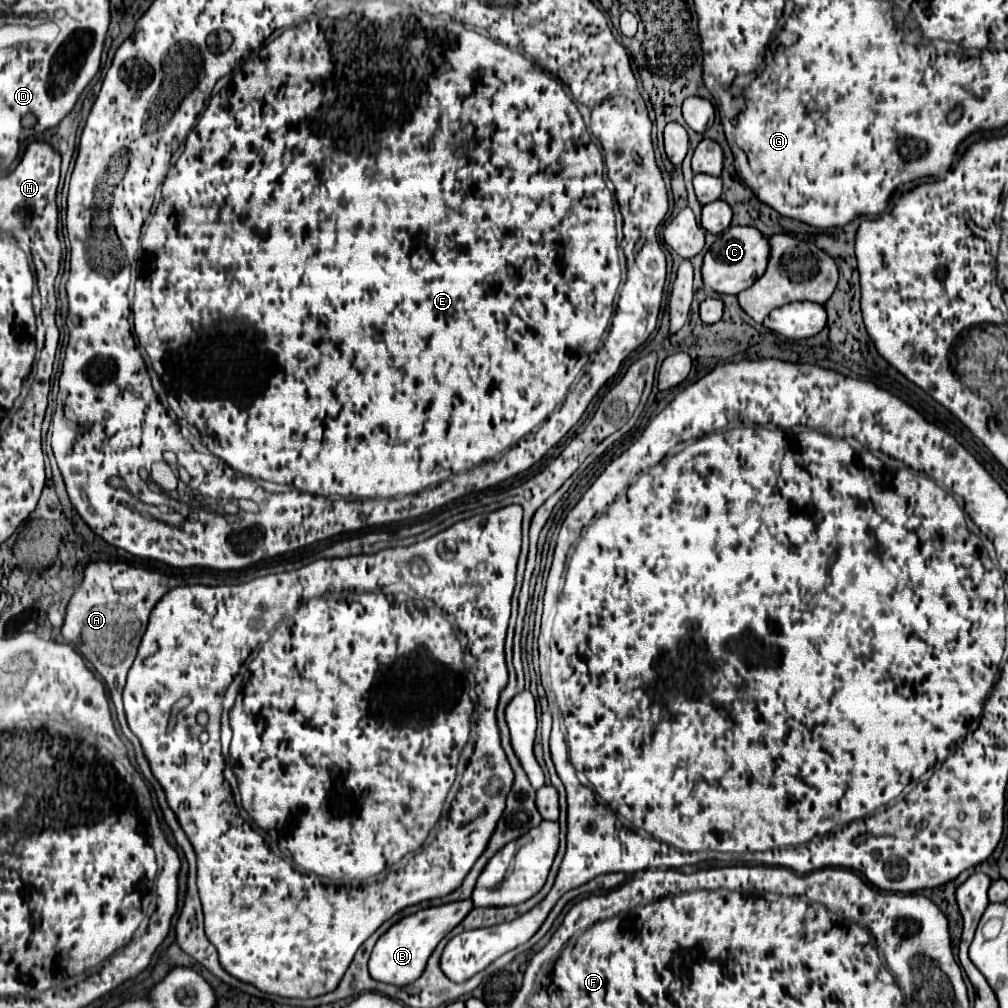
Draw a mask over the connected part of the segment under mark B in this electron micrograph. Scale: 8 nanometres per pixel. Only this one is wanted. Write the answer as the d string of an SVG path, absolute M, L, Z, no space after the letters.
M467 898L463 902L449 902L441 906L431 906L425 910L419 910L411 916L401 918L397 924L393 924L375 944L371 958L369 958L369 974L373 980L393 984L393 986L407 986L415 982L425 966L437 944L457 926L463 922L463 918L473 910L473 902Z

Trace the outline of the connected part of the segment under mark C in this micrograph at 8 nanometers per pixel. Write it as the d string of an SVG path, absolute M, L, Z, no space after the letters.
M731 226L727 228L713 246L705 252L703 260L703 282L721 294L739 294L747 290L755 280L759 280L767 270L767 260L771 256L771 244L753 226Z

